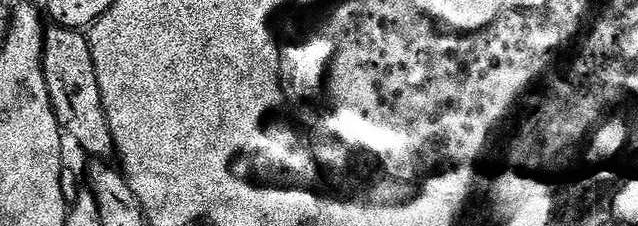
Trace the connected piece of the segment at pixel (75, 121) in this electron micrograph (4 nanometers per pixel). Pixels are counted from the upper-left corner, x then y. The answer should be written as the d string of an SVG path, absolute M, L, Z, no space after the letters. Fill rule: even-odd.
M49 26L49 31L43 32L44 35L44 52L38 56L40 67L44 71L44 80L46 89L50 93L50 105L54 109L56 119L60 123L60 130L65 136L68 135L85 151L86 154L92 155L93 160L104 161L109 158L108 154L117 150L116 142L110 129L108 112L102 101L100 92L100 82L96 72L96 62L92 56L92 44L89 36L84 31L75 31L65 27Z

